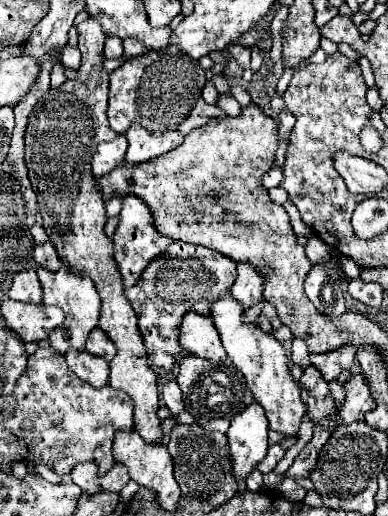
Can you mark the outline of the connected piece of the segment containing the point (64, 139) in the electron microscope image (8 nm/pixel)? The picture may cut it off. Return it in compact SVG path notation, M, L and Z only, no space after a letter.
M86 19L78 25L78 49L82 53L82 65L78 71L78 77L74 81L66 81L60 87L52 87L44 93L44 97L36 103L32 109L32 115L28 117L28 127L26 127L26 167L28 167L28 177L32 183L34 193L38 195L38 209L44 219L44 229L48 231L50 239L56 243L58 255L70 263L70 269L80 271L84 275L90 275L94 281L98 295L102 297L102 309L100 309L100 323L98 327L110 335L114 341L118 353L110 361L110 385L114 389L126 391L132 401L134 401L134 429L150 443L160 443L162 441L162 429L160 429L160 419L156 417L158 409L158 387L156 387L156 375L152 367L148 365L146 357L146 347L142 333L138 329L138 317L124 297L124 285L122 285L122 275L118 271L118 263L114 259L114 241L106 235L104 225L106 225L106 209L104 209L104 195L96 185L96 177L92 175L92 155L102 141L112 141L116 139L116 133L108 127L108 77L110 73L104 69L104 31L96 19Z

